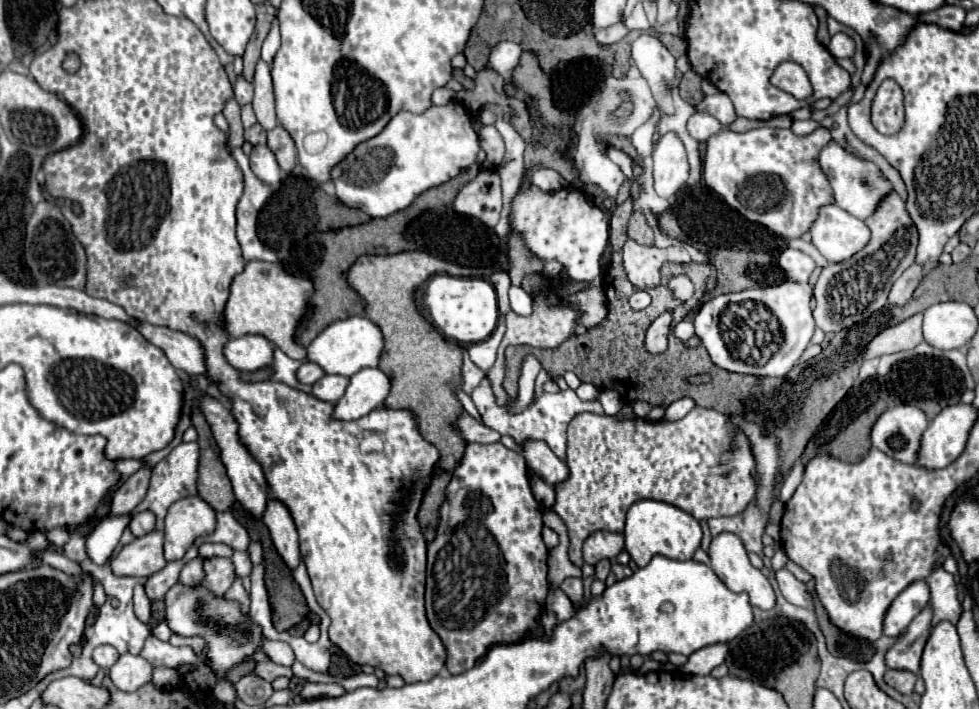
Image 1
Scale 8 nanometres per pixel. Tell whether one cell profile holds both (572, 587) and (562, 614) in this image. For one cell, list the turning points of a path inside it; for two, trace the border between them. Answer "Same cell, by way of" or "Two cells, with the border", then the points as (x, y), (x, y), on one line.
Two cells, with the border (558, 586), (571, 599), (573, 606), (576, 607)

